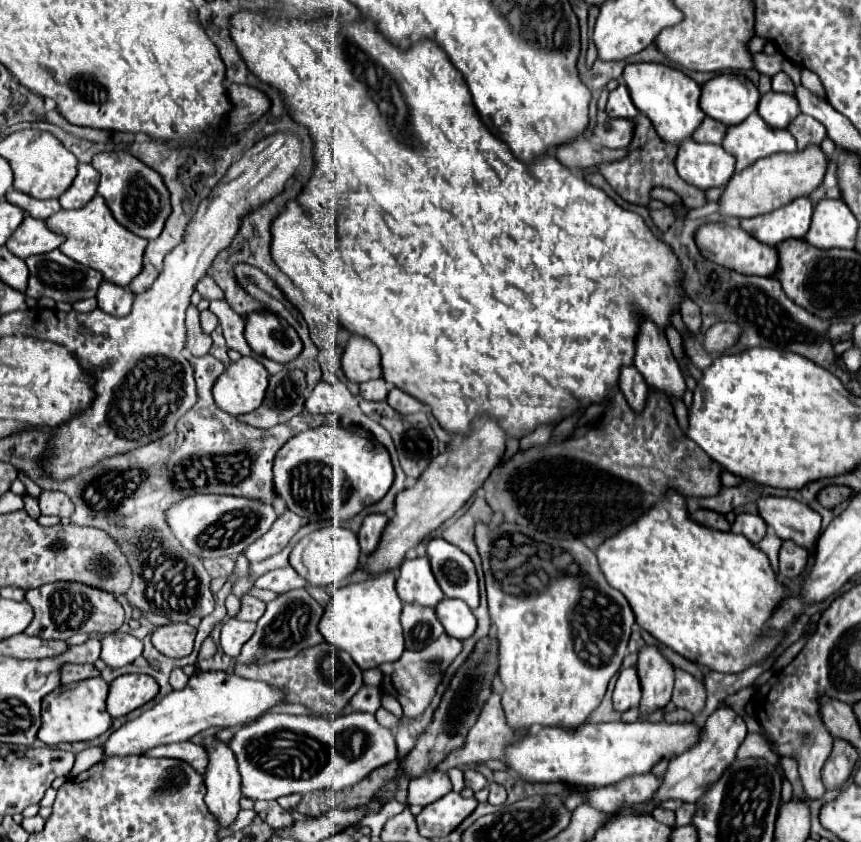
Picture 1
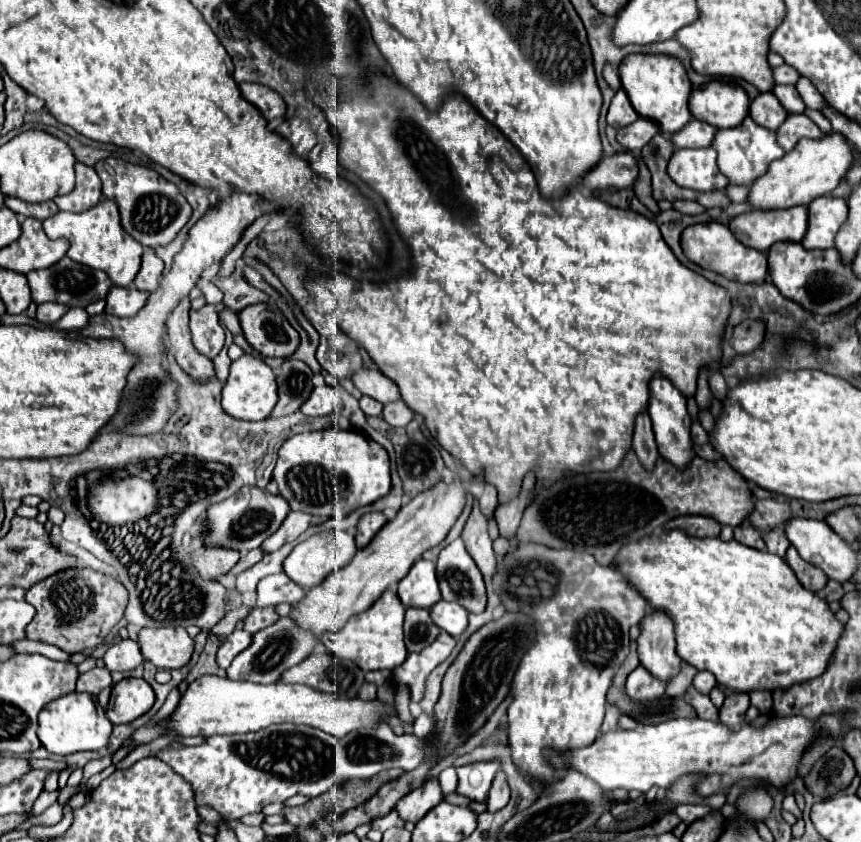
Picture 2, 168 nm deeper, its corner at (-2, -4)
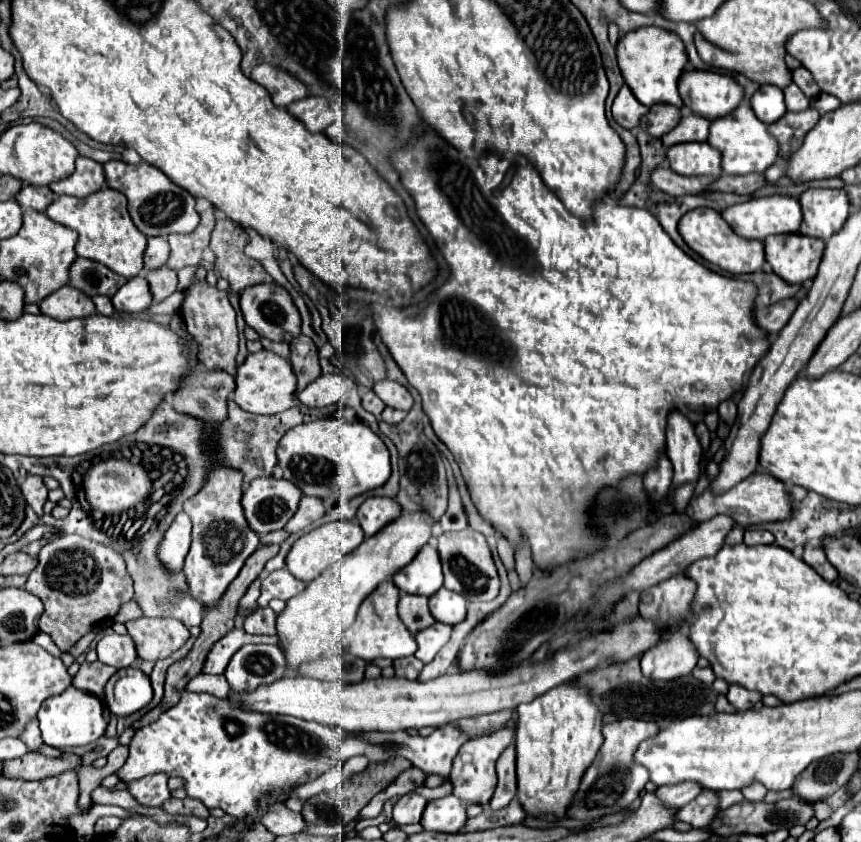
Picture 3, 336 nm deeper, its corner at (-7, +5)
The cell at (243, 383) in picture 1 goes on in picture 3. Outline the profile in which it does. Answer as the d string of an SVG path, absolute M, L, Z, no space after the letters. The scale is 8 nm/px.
M262 349L260 353L248 355L244 365L238 367L234 401L248 413L256 415L276 415L296 405L296 375L290 361L280 355Z

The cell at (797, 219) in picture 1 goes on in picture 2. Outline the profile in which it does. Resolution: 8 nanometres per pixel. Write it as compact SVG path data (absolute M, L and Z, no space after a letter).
M793 206L787 210L751 210L739 214L729 222L731 232L739 242L755 250L767 250L781 240L801 242L807 232L807 208Z

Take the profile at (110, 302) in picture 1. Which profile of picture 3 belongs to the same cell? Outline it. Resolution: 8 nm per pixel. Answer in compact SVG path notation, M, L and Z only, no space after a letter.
M142 275L130 279L118 293L112 297L114 309L120 313L142 313L152 305L152 293Z

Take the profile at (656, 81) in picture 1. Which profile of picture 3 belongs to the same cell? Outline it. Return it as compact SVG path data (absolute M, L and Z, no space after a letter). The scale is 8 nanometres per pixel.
M640 27L636 31L628 31L628 35L622 35L616 45L616 57L626 85L632 87L632 93L636 99L640 99L640 103L646 107L658 103L684 107L678 95L678 79L688 63L688 55L676 33L664 31L660 27Z

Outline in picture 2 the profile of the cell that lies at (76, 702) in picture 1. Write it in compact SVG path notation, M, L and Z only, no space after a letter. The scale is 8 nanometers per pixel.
M69 692L67 696L53 700L41 710L37 736L51 754L65 756L81 750L105 748L111 736L111 726L113 724L109 722L105 708L99 706L97 696L87 696L87 692Z

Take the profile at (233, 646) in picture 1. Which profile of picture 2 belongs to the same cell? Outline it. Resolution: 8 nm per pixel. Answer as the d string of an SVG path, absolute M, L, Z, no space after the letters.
M233 630L233 632L223 640L223 644L221 644L219 652L217 652L217 664L219 664L221 668L227 668L227 666L233 662L233 658L235 658L241 650L245 650L249 644L251 644L251 634L249 634L249 632L245 632L245 630Z

